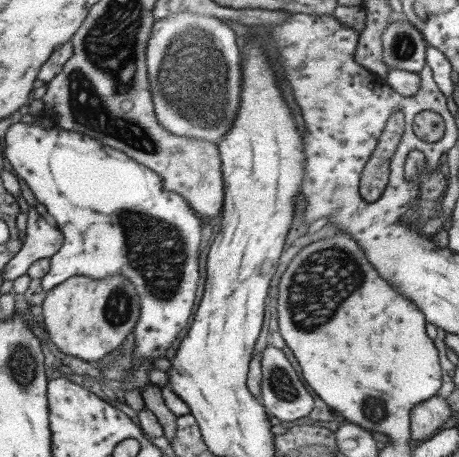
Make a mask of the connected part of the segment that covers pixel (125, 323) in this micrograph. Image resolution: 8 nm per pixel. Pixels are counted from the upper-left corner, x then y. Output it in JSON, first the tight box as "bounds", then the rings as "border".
{"bounds":[41,274,141,363],"border":[[[124,274],[108,278],[74,276],[48,292],[41,306],[46,331],[59,351],[90,363],[120,348],[141,313],[140,297]]]}

